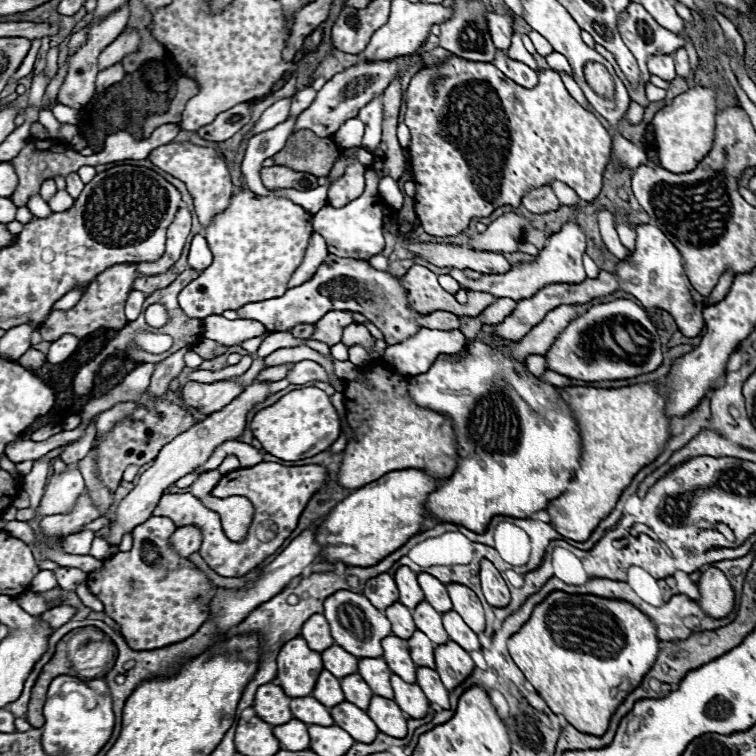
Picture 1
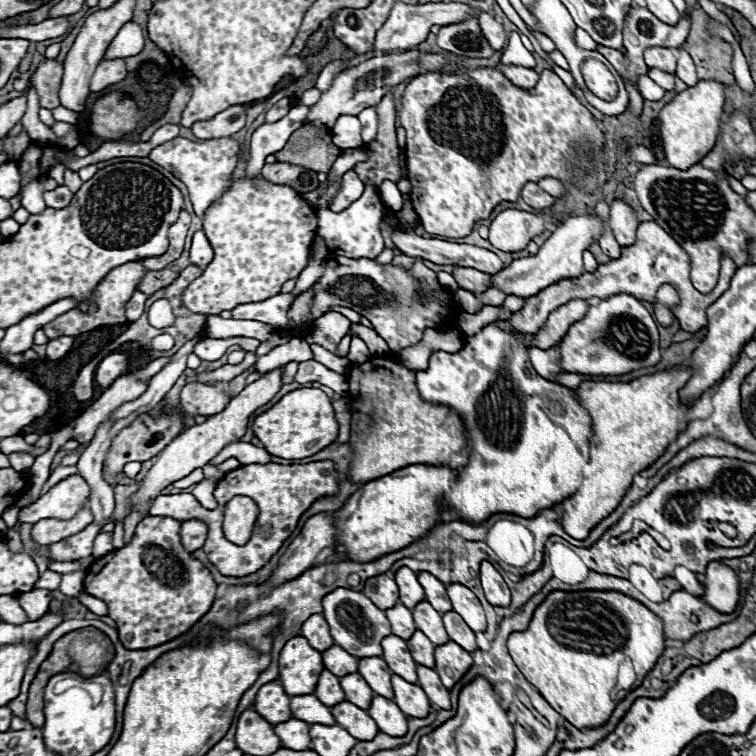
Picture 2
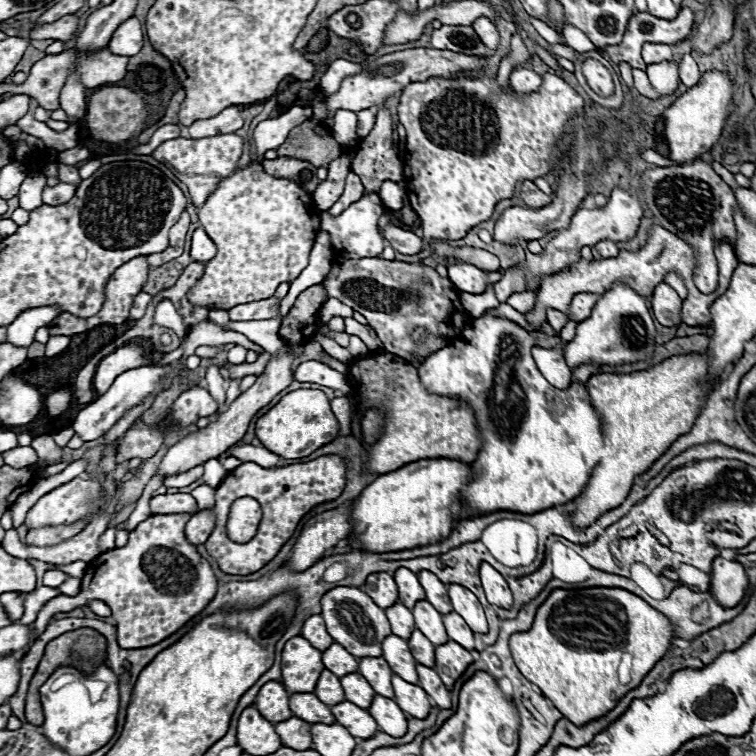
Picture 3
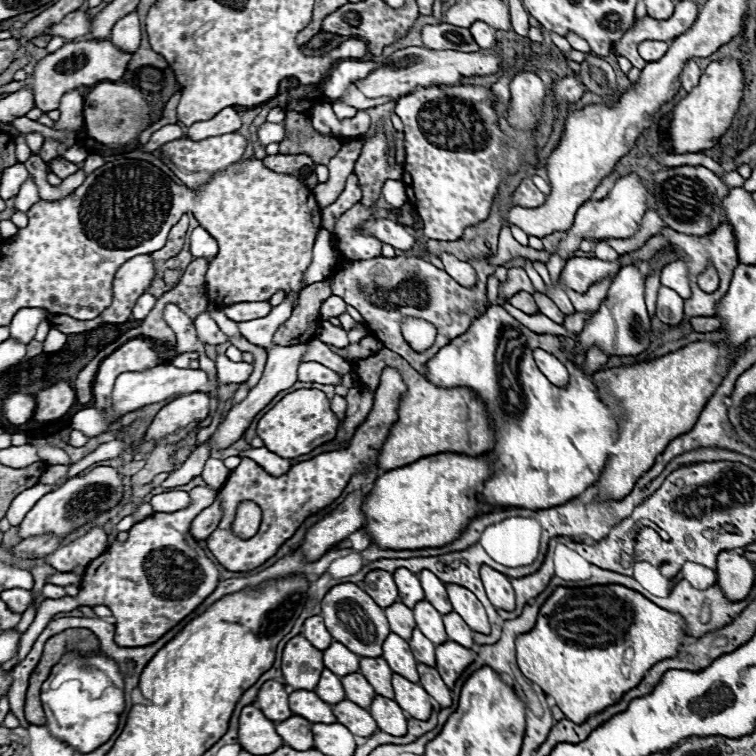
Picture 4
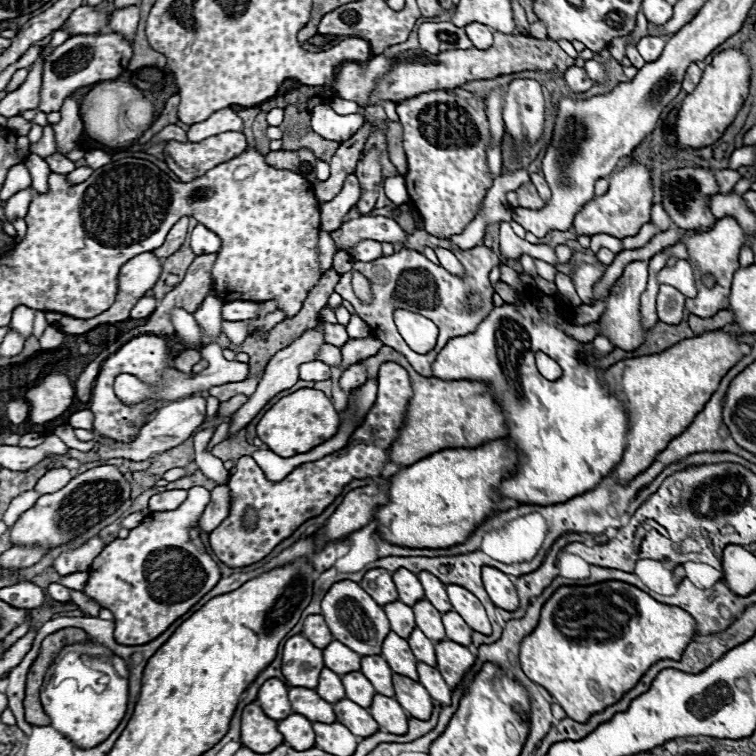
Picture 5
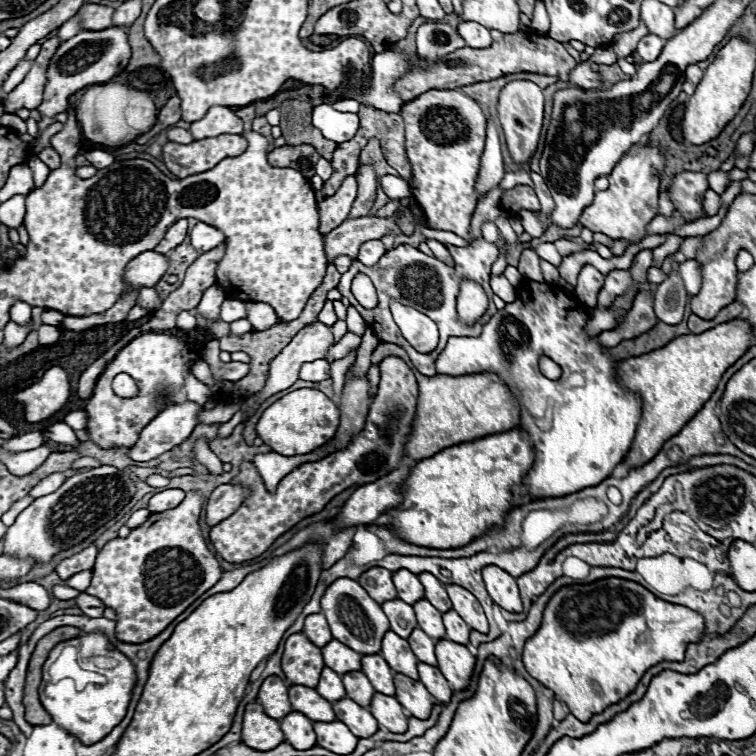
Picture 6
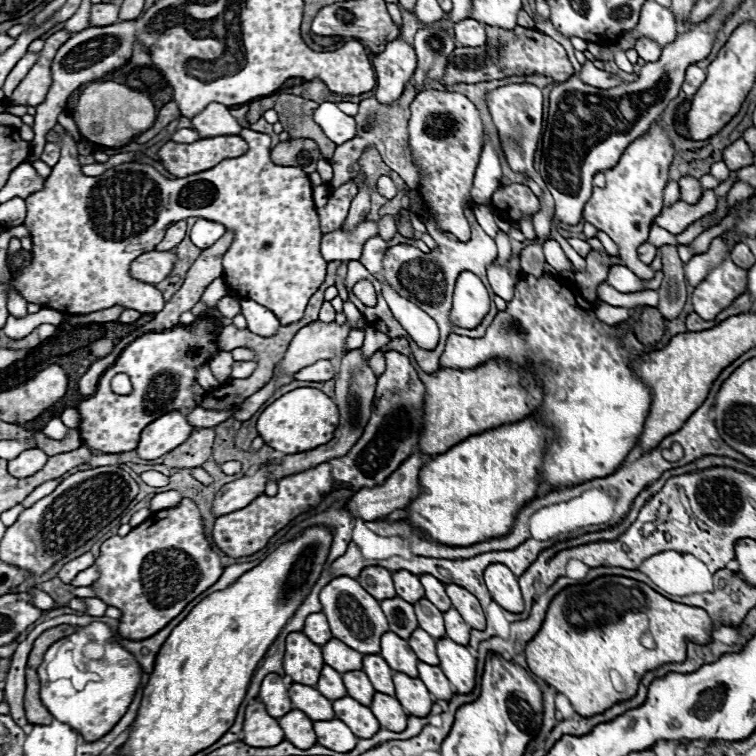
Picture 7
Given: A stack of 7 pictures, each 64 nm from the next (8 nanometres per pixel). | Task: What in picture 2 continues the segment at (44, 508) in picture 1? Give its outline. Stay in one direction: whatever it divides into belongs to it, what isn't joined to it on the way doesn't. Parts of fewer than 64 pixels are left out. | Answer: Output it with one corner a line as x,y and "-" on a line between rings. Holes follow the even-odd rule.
72,474
64,480
60,480
58,484
54,484
32,506
20,510
18,520
30,522
30,524
34,524
42,518
68,520
88,502
88,496
90,496
90,488
84,482
84,478
80,474

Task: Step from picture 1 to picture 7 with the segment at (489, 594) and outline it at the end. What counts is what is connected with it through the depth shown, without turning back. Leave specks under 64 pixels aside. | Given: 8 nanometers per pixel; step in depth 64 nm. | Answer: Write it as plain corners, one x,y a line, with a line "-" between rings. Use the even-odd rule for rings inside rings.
490,564
484,570
484,580
492,594
492,600
498,602
504,610
514,612
514,614
524,610
524,602
522,602
516,576
504,564

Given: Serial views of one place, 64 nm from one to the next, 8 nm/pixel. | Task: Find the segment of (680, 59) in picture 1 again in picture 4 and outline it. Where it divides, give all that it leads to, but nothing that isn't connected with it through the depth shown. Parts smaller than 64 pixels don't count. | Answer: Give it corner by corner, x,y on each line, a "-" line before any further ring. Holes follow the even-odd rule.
690,58
686,64
684,64
684,68
682,68
682,76
680,76
680,80
682,80
682,86
690,92
696,84
698,84
698,80
700,80
700,74
702,74
702,70
696,66
696,62

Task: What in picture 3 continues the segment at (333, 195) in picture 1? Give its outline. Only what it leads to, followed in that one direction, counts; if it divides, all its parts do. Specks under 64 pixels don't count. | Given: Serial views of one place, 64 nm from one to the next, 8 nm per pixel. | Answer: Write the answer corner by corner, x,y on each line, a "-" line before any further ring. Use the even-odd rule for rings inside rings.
350,172
348,178
346,178
346,188
344,188
342,196
338,198
338,202
336,202
328,212
330,212
332,216
336,216
338,212
344,212
350,204
354,204
354,200
360,200
362,194
364,194
364,186
362,186
360,178
358,178
354,172

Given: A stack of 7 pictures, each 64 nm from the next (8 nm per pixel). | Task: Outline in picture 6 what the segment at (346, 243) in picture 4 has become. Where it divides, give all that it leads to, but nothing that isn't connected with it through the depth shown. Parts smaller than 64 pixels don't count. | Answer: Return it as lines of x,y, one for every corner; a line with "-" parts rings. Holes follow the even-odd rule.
368,240
366,244
360,246
360,252
358,252
356,260
360,260
366,266
374,266
384,252
386,250
384,250
384,244
380,240

